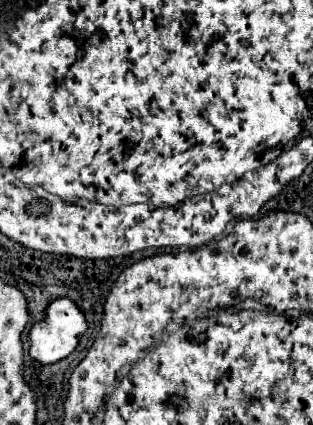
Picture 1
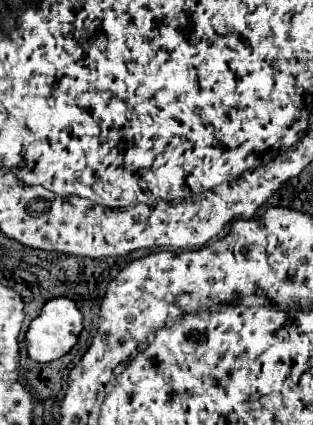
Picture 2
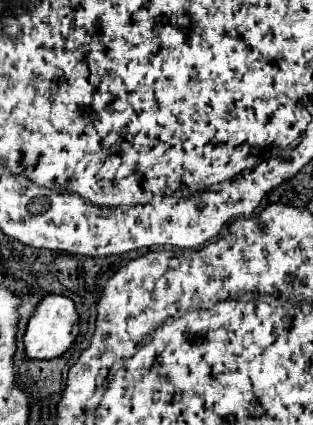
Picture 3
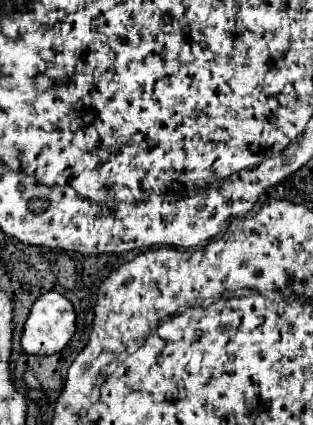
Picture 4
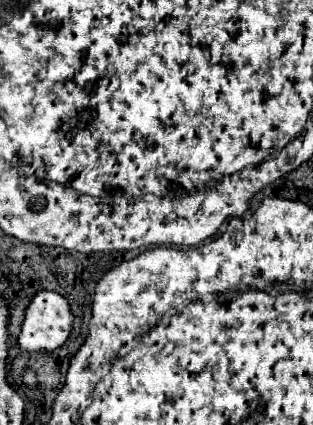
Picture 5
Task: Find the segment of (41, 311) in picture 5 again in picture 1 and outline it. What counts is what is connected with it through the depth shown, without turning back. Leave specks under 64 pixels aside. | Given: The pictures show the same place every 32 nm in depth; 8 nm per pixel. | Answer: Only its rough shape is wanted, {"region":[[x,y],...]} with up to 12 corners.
{"region":[[56,298],[28,334],[30,356],[54,364],[86,330],[70,298]]}

